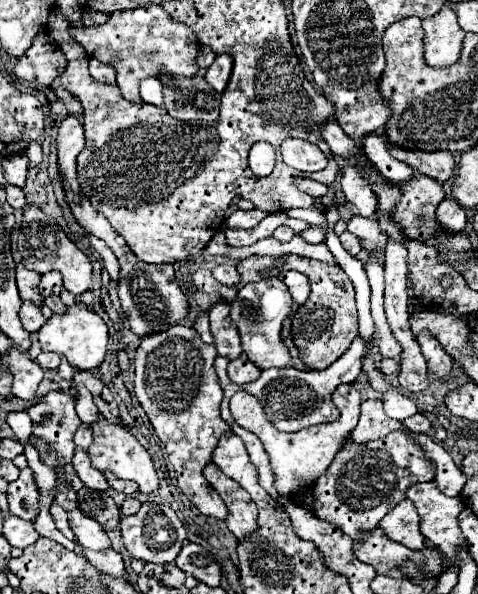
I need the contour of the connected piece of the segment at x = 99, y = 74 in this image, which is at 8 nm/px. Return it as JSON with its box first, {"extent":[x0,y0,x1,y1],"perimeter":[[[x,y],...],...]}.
{"extent":[89,58,115,84],"perimeter":[[[91,58],[91,60],[89,60],[89,70],[91,70],[91,76],[93,76],[97,82],[115,84],[115,68],[113,68],[113,64],[103,64],[103,62]]]}

